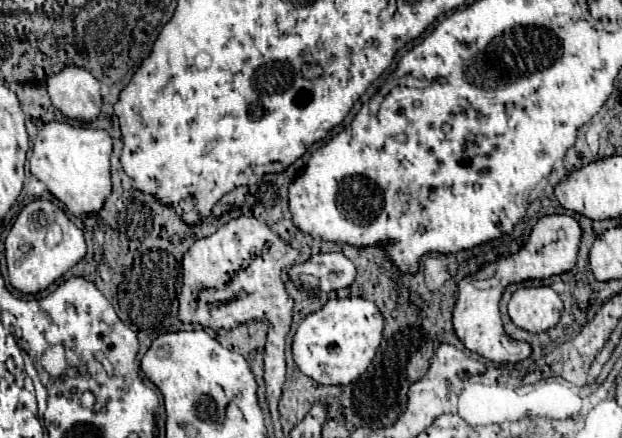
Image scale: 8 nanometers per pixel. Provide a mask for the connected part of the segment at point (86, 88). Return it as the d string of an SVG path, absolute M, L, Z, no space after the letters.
M67 66L59 74L49 76L47 90L53 106L71 120L91 122L101 112L99 82L91 72L77 66Z

